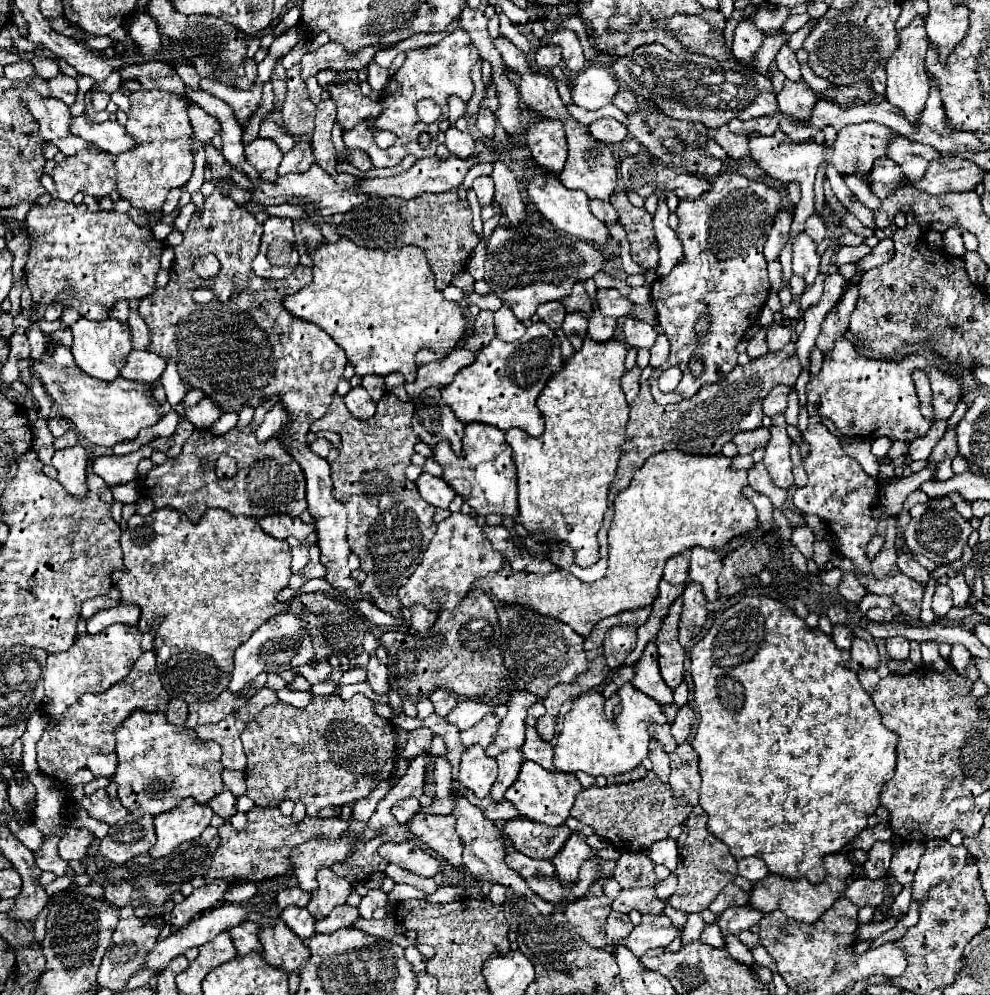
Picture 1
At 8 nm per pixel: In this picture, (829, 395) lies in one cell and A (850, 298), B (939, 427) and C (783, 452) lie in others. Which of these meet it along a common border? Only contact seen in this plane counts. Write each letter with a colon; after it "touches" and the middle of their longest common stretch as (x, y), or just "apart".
A: touches (833, 344)
B: touches (928, 429)
C: apart

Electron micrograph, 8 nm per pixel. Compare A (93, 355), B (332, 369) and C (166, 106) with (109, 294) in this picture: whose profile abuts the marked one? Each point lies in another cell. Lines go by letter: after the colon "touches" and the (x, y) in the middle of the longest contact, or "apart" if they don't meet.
A: touches (94, 320)
B: touches (147, 295)
C: touches (64, 200)

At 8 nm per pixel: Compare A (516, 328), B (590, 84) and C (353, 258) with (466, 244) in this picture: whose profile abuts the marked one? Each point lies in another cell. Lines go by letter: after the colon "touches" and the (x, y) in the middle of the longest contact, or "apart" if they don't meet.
A: apart
B: apart
C: touches (399, 248)

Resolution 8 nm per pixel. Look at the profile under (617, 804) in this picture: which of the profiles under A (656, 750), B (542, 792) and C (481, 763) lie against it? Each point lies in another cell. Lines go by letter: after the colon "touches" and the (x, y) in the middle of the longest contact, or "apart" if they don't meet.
A: touches (659, 777)
B: touches (574, 801)
C: apart

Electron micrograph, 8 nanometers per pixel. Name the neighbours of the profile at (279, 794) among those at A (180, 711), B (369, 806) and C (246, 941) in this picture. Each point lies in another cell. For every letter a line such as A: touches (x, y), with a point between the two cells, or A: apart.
A: apart
B: touches (370, 791)
C: apart

